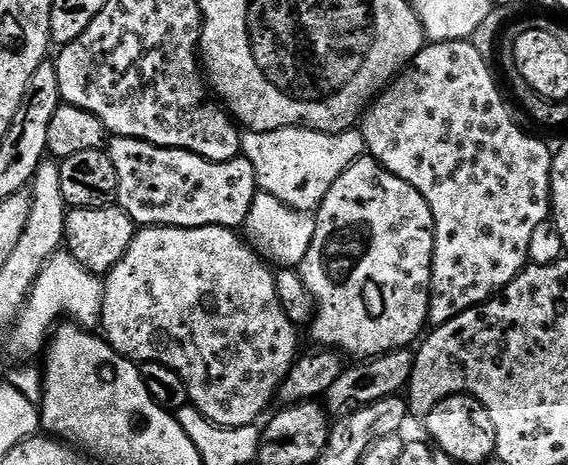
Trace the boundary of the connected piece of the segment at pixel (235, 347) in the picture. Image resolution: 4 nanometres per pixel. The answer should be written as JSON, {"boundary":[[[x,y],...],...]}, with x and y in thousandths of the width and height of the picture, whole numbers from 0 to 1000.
{"boundary":[[[364,484],[347,492],[299,492],[294,488],[254,488],[241,499],[238,514],[229,523],[222,548],[215,548],[211,563],[197,576],[181,598],[183,641],[180,643],[180,677],[176,699],[181,723],[201,755],[229,776],[252,781],[285,781],[299,789],[327,824],[331,860],[345,880],[363,892],[379,914],[417,923],[435,914],[452,912],[467,895],[465,877],[491,847],[493,826],[504,815],[511,789],[523,776],[521,716],[523,701],[504,686],[504,669],[496,669],[496,652],[489,652],[489,622],[486,617],[486,591],[470,561],[456,551],[417,503],[405,492],[394,492],[389,484]]]}

